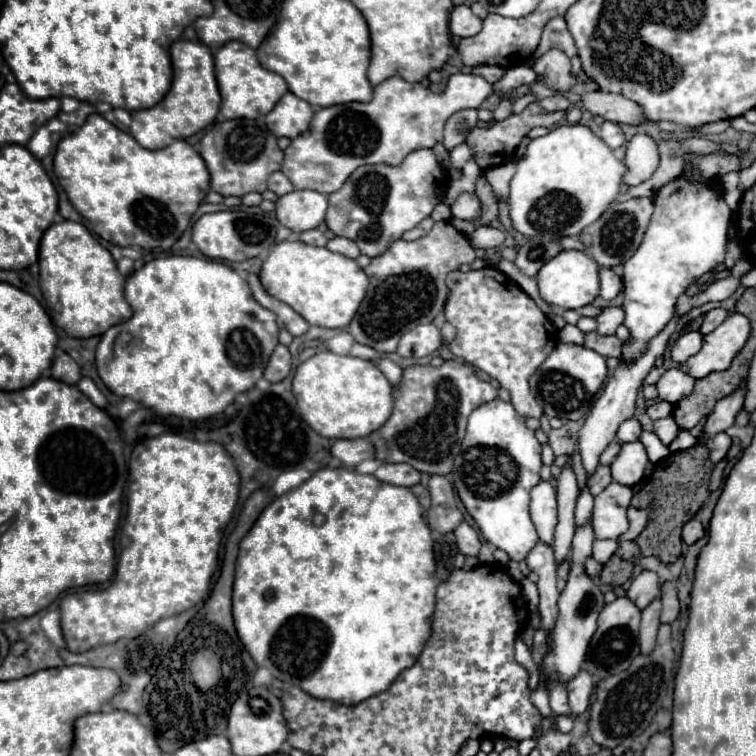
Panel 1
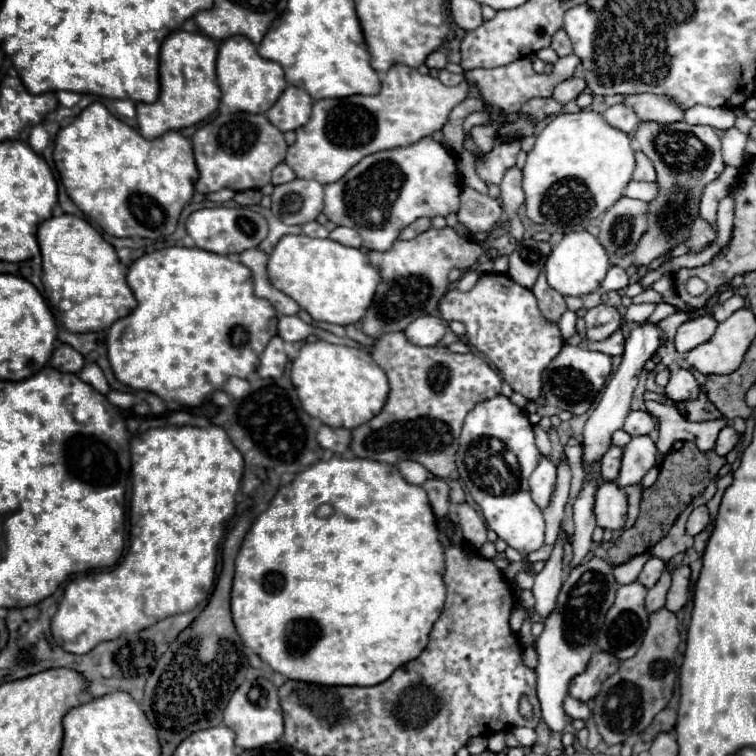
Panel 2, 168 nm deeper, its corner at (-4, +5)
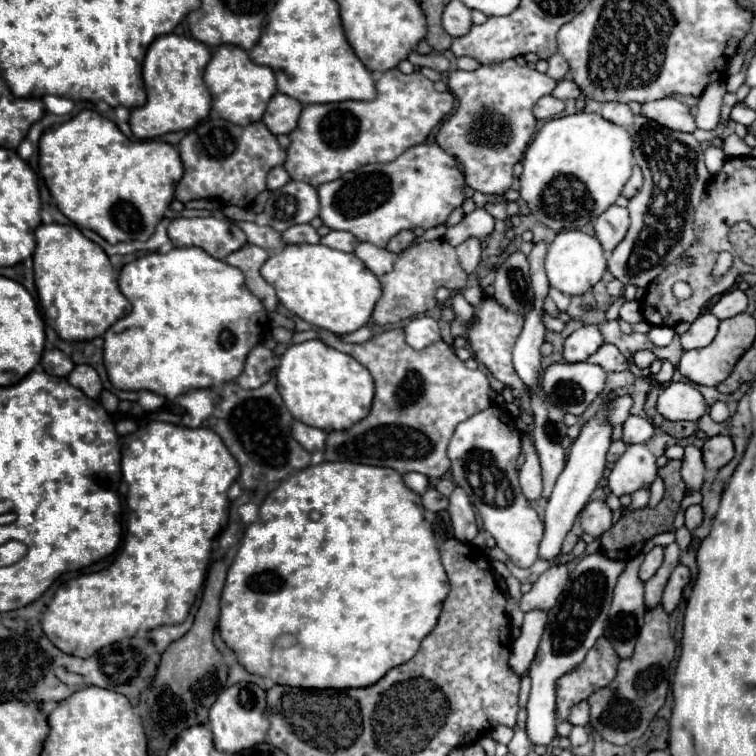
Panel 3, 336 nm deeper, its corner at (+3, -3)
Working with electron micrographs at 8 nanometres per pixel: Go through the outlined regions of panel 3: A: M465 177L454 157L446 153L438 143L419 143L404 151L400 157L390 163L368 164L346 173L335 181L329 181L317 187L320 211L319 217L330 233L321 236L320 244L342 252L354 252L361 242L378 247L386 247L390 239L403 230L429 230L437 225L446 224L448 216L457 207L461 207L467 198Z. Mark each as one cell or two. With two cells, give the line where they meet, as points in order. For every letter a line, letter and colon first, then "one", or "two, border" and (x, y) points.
A: two, border (330, 230), (349, 230), (361, 241)

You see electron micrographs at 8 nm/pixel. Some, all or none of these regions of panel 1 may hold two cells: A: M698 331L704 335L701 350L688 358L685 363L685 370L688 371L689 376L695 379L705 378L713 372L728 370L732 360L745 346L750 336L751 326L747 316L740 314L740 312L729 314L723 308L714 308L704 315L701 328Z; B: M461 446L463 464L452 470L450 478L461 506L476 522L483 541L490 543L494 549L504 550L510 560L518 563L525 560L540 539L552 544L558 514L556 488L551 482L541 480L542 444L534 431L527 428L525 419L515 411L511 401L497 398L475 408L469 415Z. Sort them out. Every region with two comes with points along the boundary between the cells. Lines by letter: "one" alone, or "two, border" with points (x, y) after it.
A: two, border (730, 314), (718, 326), (704, 335)
B: two, border (541, 480), (529, 491), (529, 516), (539, 539)

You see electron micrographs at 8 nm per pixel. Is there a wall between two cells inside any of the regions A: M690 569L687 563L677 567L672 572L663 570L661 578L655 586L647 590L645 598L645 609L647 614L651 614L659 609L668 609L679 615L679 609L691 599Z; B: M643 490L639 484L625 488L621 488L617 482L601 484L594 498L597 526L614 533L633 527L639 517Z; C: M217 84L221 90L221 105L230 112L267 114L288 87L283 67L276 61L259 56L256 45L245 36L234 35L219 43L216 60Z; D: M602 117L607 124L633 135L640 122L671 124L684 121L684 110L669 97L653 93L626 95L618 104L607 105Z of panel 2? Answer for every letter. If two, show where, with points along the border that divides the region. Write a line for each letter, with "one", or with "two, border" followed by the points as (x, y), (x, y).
A: two, border (670, 572), (671, 580), (665, 595), (664, 607)
B: two, border (623, 488), (622, 490), (627, 498), (625, 527)
C: one
D: two, border (623, 101), (632, 111), (640, 121)

